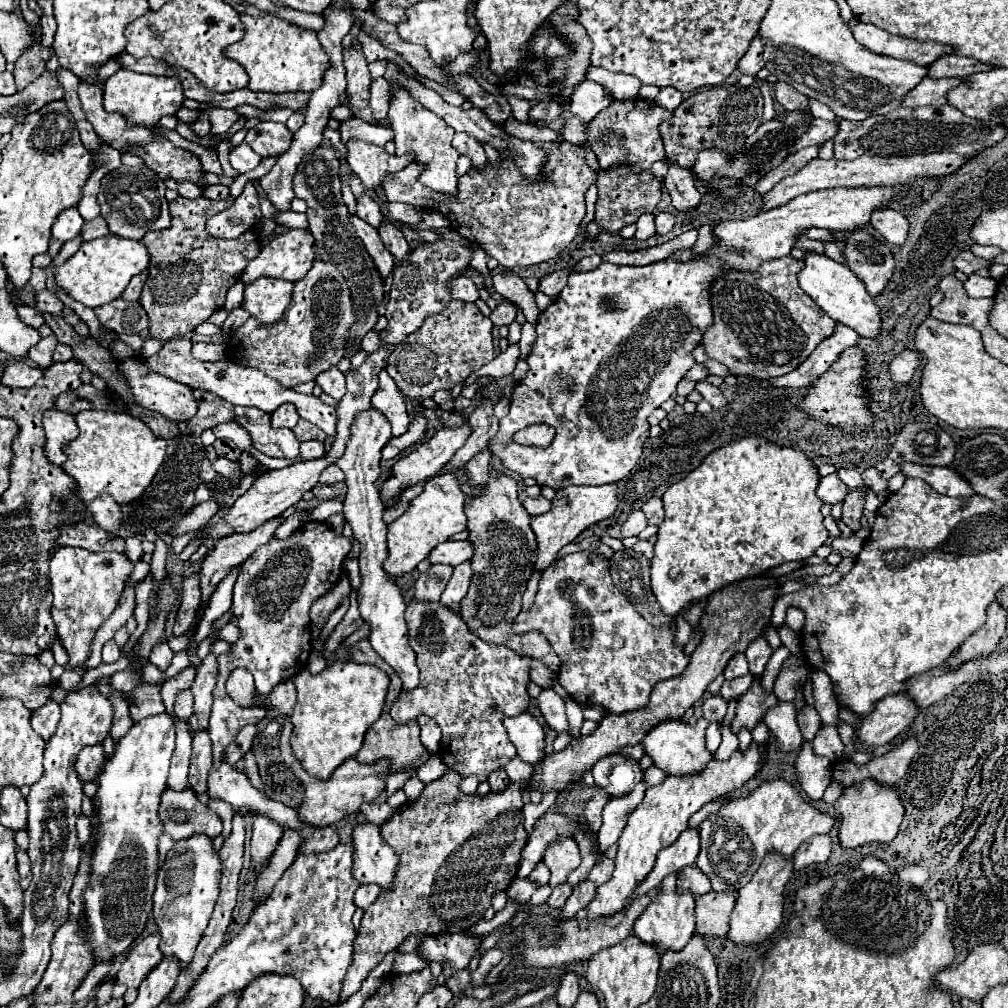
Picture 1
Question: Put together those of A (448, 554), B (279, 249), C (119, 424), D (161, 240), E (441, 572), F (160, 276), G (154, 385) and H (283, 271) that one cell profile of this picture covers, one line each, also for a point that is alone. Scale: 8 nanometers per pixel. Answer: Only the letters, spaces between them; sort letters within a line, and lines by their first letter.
A
B H
C
D F
E
G

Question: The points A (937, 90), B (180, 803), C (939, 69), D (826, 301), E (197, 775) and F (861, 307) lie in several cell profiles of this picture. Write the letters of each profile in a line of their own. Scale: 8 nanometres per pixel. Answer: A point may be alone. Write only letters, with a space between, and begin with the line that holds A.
A
B
C
D F
E

